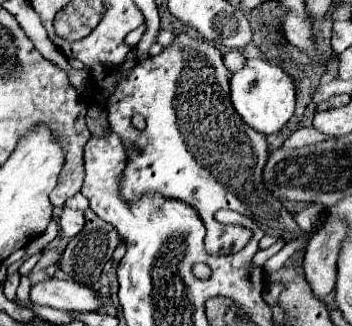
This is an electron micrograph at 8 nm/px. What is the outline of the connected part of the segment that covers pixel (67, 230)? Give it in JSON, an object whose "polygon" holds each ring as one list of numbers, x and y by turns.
{"polygon":[[64,207,58,217,58,225,60,225,60,233,70,239,70,237,78,235,78,231,84,227,84,213]]}

